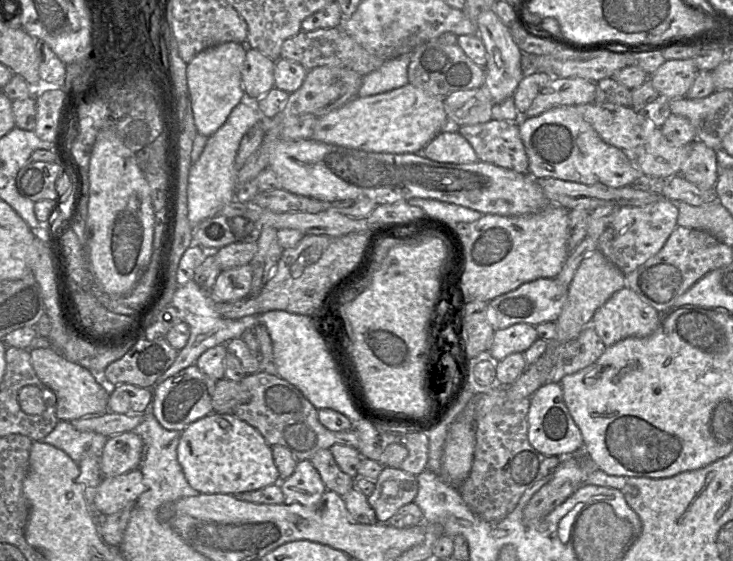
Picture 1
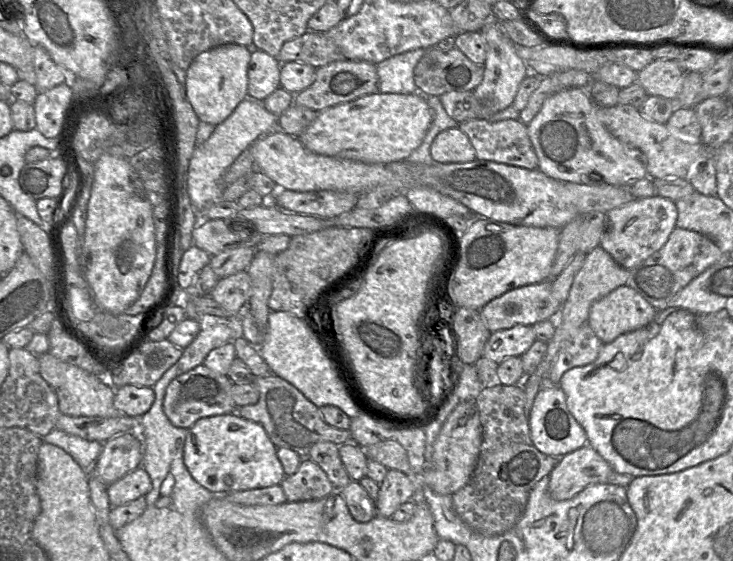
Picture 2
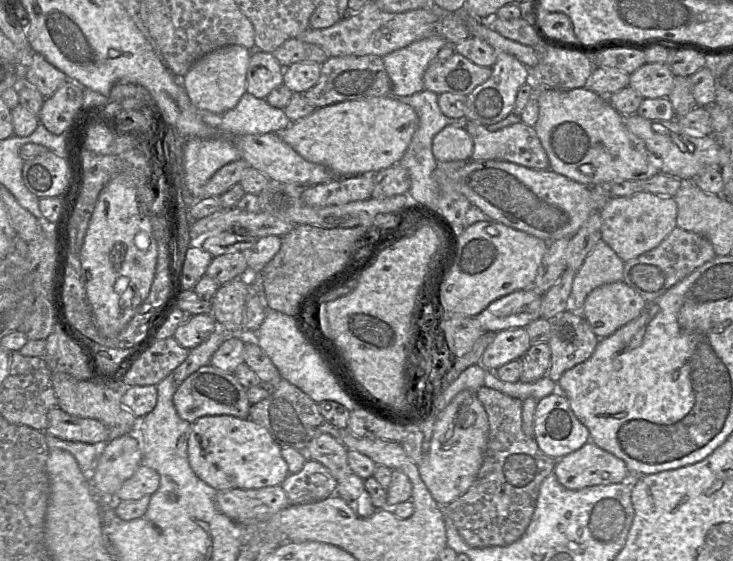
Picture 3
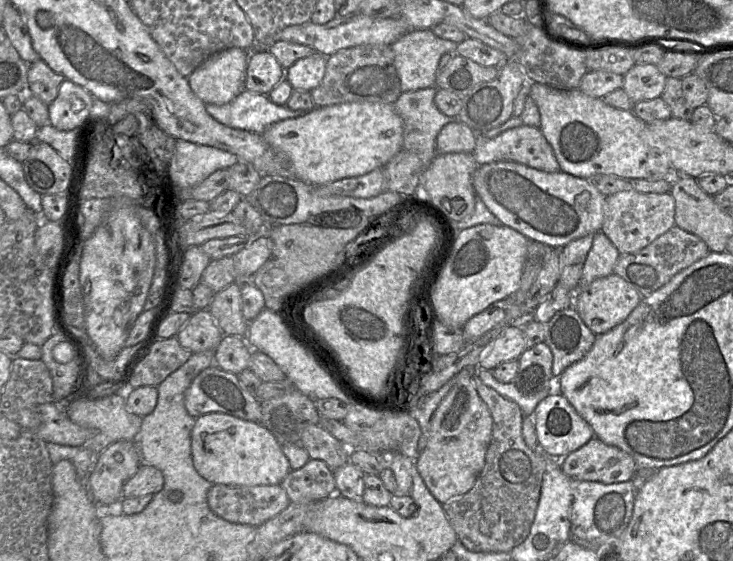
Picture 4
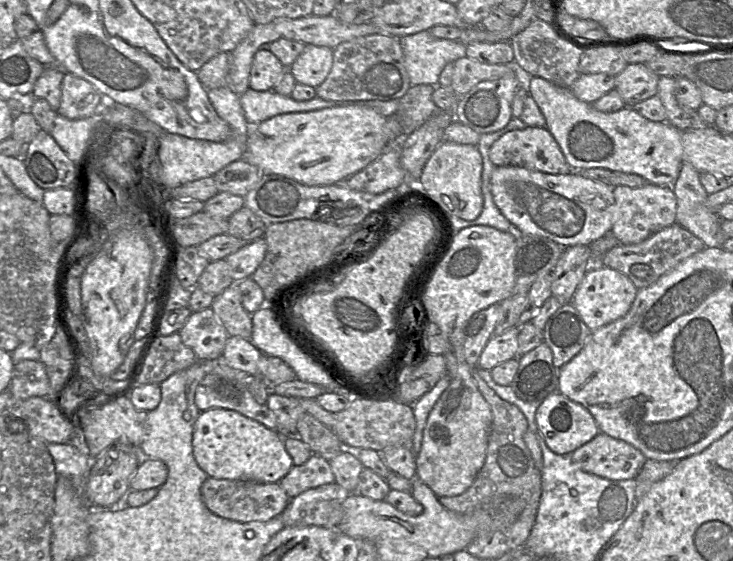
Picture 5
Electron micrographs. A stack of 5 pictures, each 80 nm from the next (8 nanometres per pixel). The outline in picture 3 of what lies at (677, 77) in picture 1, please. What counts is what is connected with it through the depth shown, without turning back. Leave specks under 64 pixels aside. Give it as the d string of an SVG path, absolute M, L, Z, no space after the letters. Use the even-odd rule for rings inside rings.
M645 63L629 75L629 87L646 98L668 97L673 89L674 74L664 63Z

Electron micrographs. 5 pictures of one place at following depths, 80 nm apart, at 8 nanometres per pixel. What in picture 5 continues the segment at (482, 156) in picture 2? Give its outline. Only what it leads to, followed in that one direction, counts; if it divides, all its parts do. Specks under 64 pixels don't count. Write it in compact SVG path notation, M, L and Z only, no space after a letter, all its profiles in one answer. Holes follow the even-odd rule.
M526 127L507 132L492 144L489 158L496 167L518 166L556 175L569 174L572 170L557 141L547 128Z

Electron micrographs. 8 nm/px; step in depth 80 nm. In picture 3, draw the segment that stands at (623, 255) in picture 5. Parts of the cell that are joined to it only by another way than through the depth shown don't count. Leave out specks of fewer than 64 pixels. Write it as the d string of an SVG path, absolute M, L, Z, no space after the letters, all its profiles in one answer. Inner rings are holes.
M676 226L659 246L624 262L622 281L650 302L715 257L713 245L707 238Z

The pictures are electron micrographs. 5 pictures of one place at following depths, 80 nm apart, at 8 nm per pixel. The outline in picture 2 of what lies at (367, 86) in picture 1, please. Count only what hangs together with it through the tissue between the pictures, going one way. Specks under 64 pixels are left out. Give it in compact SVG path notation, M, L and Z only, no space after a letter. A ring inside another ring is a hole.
M415 49L392 56L376 64L378 92L411 94L419 92L414 81L414 69L426 49Z

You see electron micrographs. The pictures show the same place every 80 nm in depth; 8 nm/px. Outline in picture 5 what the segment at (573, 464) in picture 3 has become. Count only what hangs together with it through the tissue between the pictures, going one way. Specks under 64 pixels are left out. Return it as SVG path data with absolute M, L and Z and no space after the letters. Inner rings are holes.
M602 432L569 456L578 468L609 480L635 479L647 460L634 446Z

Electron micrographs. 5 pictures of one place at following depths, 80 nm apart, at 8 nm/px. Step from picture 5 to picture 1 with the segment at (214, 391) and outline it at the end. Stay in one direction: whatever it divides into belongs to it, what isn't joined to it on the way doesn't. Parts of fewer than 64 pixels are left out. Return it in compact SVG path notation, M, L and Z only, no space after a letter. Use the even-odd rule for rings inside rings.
M195 364L186 367L161 384L151 387L152 413L163 428L183 431L190 423L214 412L212 394L217 380L203 373Z

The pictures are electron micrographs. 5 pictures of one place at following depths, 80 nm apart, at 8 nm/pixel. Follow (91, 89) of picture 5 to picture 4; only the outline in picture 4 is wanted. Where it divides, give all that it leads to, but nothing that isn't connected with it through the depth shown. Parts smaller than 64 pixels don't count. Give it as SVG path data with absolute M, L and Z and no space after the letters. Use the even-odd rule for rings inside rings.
M64 79L58 89L56 99L48 105L50 124L61 131L69 131L78 128L80 124L85 124L92 117L90 110L94 97L80 85Z

